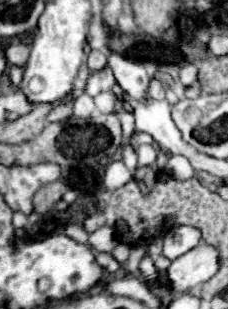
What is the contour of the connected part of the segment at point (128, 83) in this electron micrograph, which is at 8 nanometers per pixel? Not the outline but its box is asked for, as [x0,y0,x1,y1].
[109,51,149,99]

